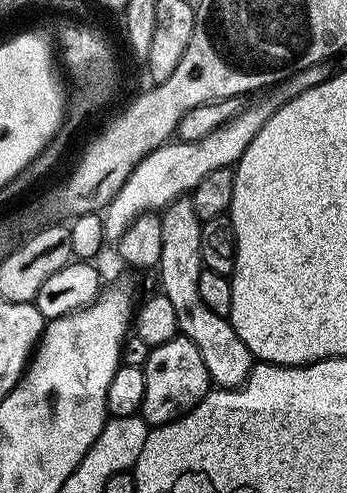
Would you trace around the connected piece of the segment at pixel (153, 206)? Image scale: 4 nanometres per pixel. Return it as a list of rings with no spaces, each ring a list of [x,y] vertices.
[[[325,64],[313,65],[295,73],[292,77],[287,77],[271,92],[275,92],[271,97],[259,96],[257,98],[259,101],[255,105],[250,105],[247,109],[246,106],[239,108],[235,117],[230,118],[204,139],[193,143],[167,143],[142,158],[142,162],[135,169],[130,170],[128,179],[105,209],[106,241],[117,242],[137,217],[165,209],[173,201],[197,189],[198,184],[212,171],[237,166],[254,136],[261,131],[264,123],[268,123],[268,119],[278,110],[279,105],[286,104],[291,97],[296,97],[306,89],[316,87],[321,81],[325,81],[328,76],[326,68]]]

